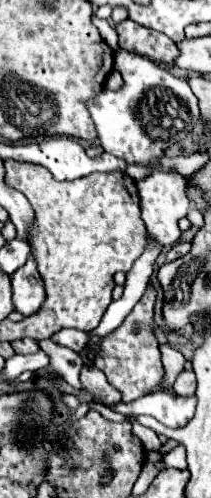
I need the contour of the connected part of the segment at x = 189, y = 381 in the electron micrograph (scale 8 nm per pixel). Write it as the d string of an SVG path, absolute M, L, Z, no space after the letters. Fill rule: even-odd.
M183 371L177 381L173 383L173 391L177 395L183 395L183 397L189 397L189 395L195 395L195 373L193 371Z

